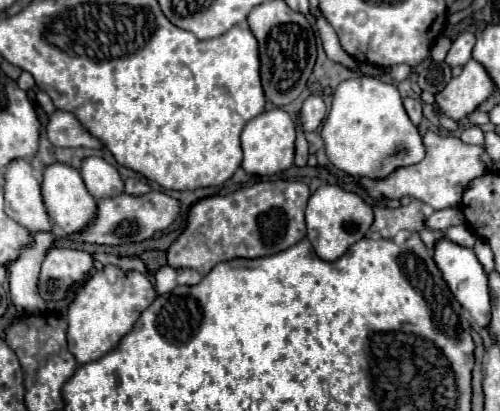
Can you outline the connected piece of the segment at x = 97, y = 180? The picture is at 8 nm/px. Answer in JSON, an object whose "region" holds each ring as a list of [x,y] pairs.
{"region":[[[86,157],[82,159],[80,175],[86,183],[86,189],[94,199],[116,197],[124,193],[124,181],[114,165],[104,161],[102,157]]]}

